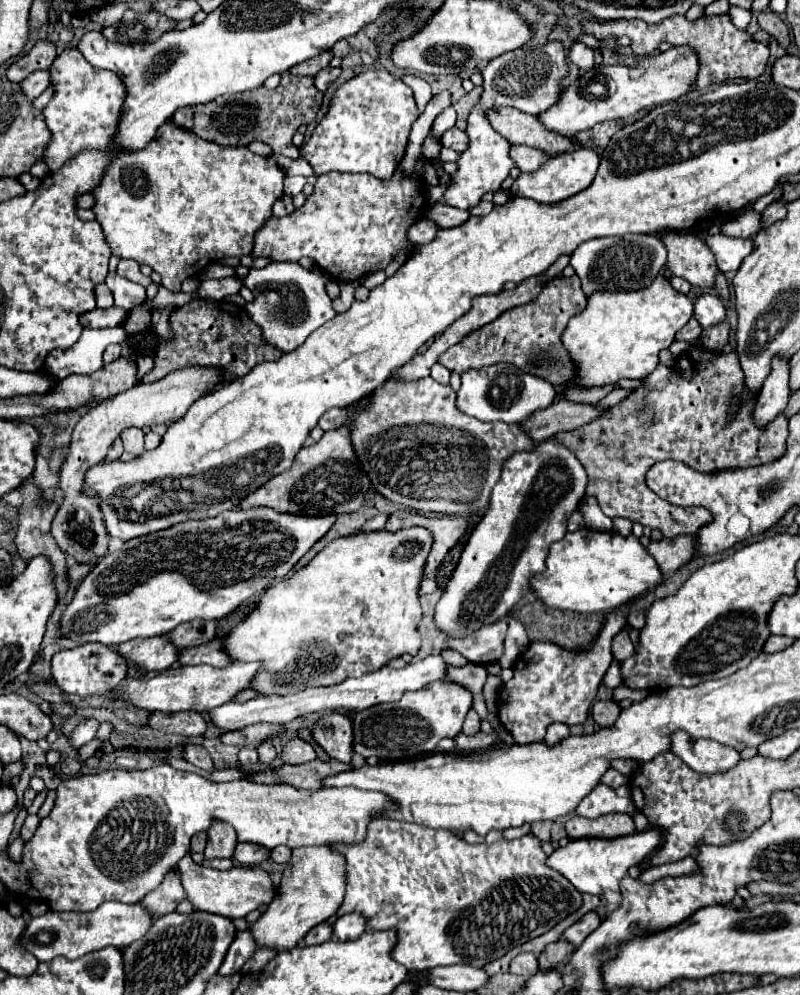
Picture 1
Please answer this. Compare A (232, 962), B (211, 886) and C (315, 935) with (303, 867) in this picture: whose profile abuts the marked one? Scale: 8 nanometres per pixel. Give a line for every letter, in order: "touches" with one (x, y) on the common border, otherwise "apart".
A: touches (252, 938)
B: touches (273, 896)
C: touches (311, 929)

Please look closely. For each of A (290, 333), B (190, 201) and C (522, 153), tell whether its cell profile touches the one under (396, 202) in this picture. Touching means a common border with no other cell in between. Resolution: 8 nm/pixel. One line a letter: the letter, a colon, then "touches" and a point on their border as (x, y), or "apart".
A: touches (287, 261)
B: touches (255, 233)
C: apart

